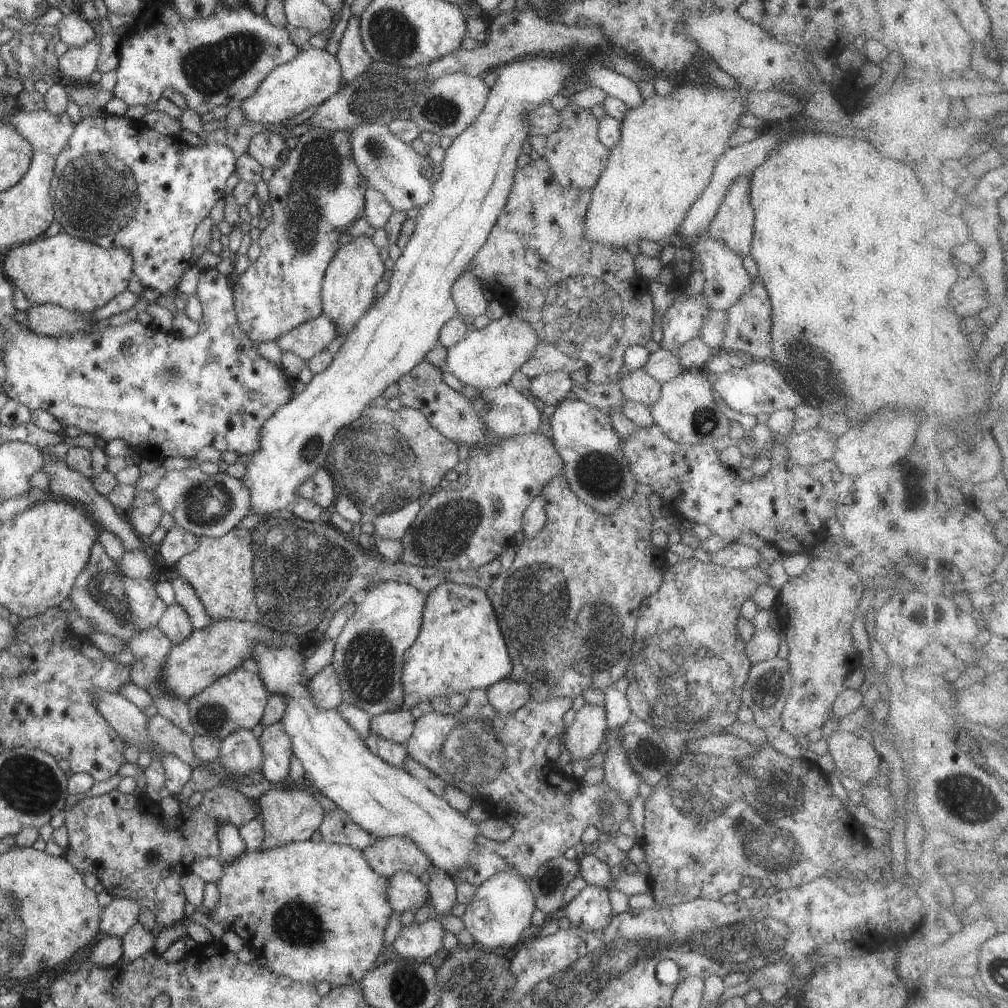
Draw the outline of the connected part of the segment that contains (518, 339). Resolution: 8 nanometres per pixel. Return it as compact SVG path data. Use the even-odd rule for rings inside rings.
M507 311L501 318L490 321L485 328L468 332L462 340L447 349L444 370L451 372L464 385L477 390L496 388L509 382L512 375L531 357L537 342L538 334L533 326Z

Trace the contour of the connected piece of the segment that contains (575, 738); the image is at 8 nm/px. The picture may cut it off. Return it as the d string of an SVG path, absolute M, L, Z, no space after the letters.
M585 703L575 712L572 726L562 732L562 749L568 749L573 756L572 763L592 758L605 738L607 729L604 705Z

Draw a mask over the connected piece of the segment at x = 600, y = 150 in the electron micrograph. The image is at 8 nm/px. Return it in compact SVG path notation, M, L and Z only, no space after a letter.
M570 104L559 112L560 126L556 132L547 135L544 158L549 162L553 177L564 188L592 190L599 181L609 161L609 149L600 142L599 120L590 109Z

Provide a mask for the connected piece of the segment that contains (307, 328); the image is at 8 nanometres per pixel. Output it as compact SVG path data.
M322 314L285 332L276 343L282 352L293 352L308 362L311 356L327 349L337 336L337 326L329 316Z

